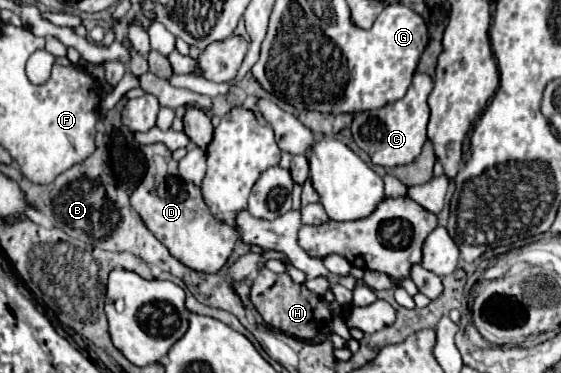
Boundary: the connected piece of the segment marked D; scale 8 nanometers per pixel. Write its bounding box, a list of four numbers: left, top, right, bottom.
[130,143,238,273]

